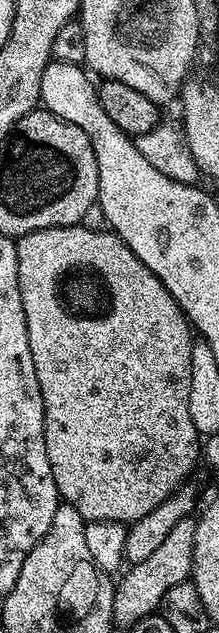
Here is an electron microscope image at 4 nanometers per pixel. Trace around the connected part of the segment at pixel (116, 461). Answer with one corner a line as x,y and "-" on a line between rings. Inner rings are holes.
80,224
55,226
28,232
16,241
19,262
19,294
23,298
23,314
27,322
27,338
31,346
31,362
35,366
35,378
43,394
45,407
45,441
47,458
51,462
51,474
55,478
58,497
64,503
75,506
86,522
110,520
116,524
130,525
133,521
151,514
159,502
177,491
190,479
203,448
195,422
191,422
191,350
195,343
191,325
185,318
185,311
171,298
167,286
111,230
87,230

